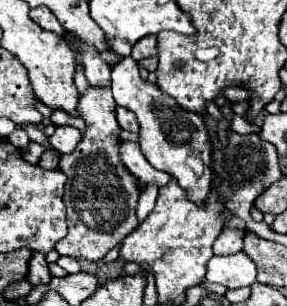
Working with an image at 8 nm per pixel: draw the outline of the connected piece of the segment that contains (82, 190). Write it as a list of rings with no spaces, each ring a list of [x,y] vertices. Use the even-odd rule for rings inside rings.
[[[89,88],[79,98],[77,112],[85,120],[87,128],[79,146],[59,160],[59,170],[67,176],[63,202],[67,206],[69,226],[67,236],[55,246],[61,256],[97,262],[139,225],[135,214],[139,186],[137,178],[123,166],[119,156],[121,126],[115,118],[115,106],[109,88]],[[119,220],[123,220],[122,223],[119,224]]]

